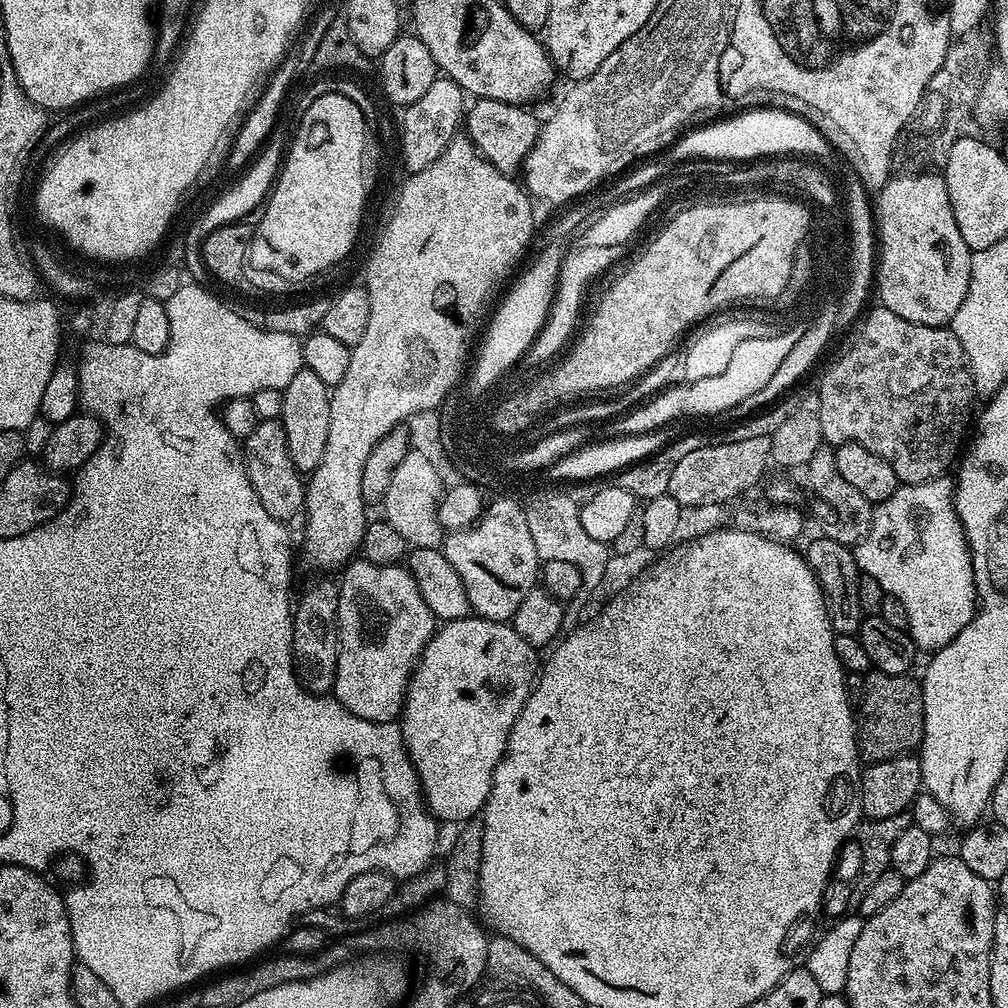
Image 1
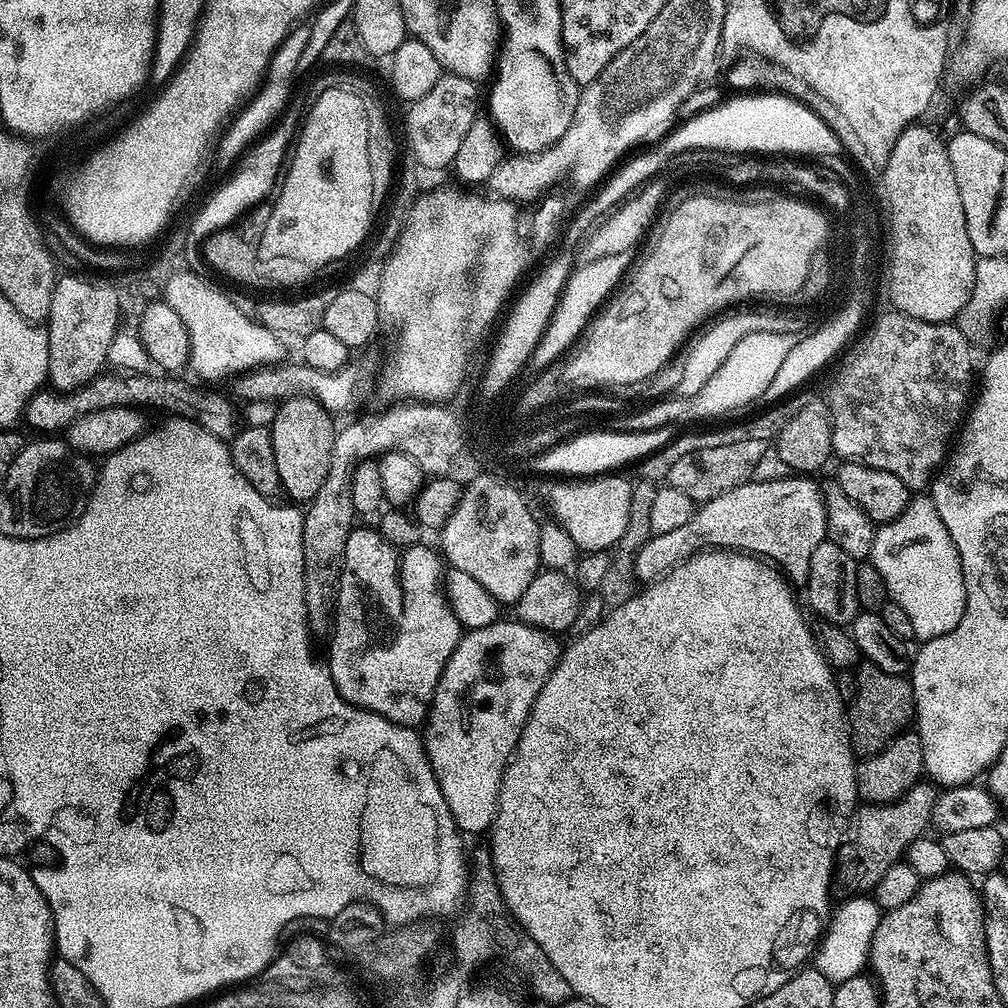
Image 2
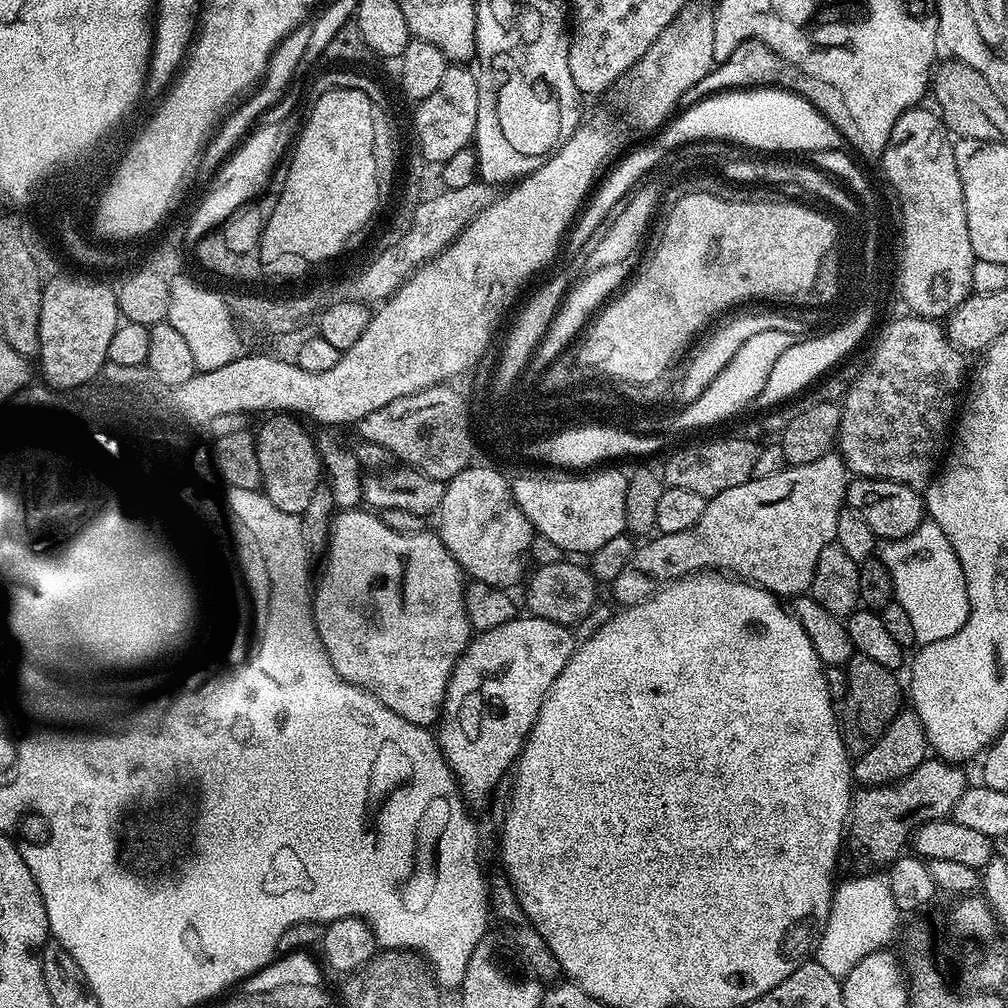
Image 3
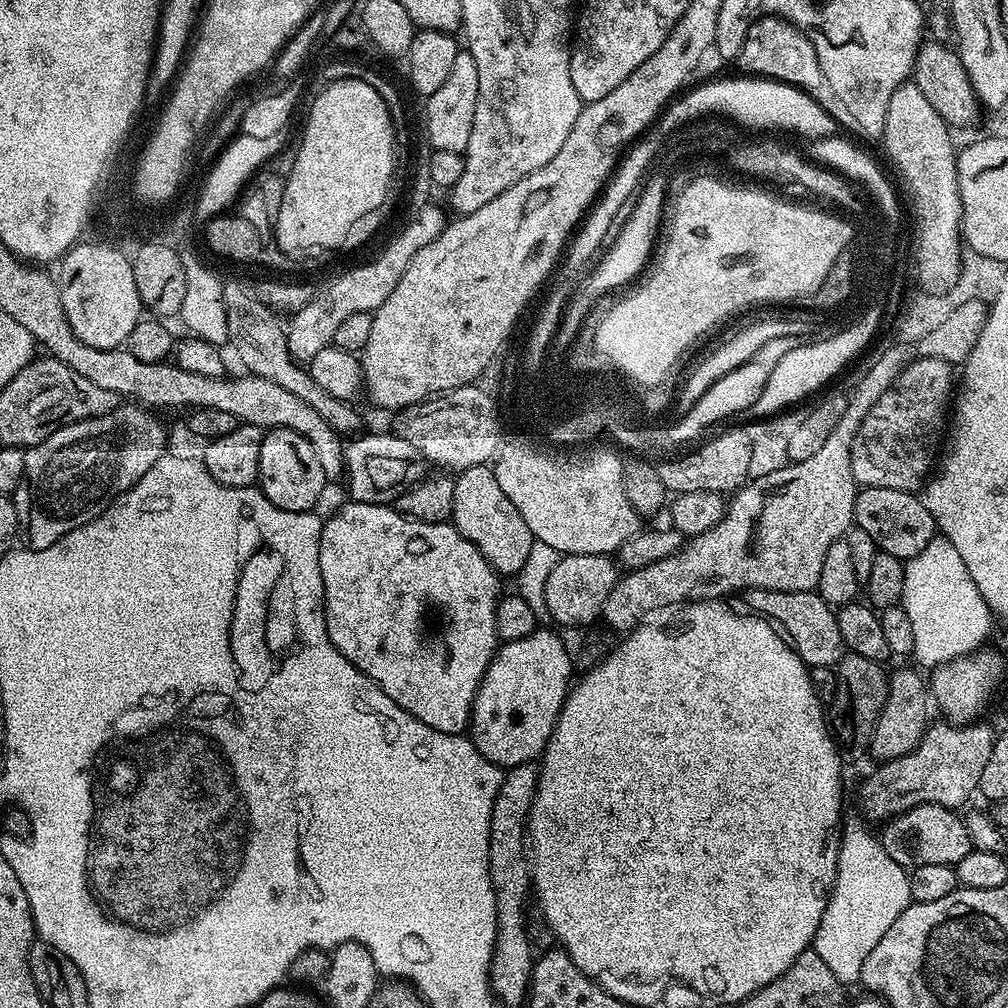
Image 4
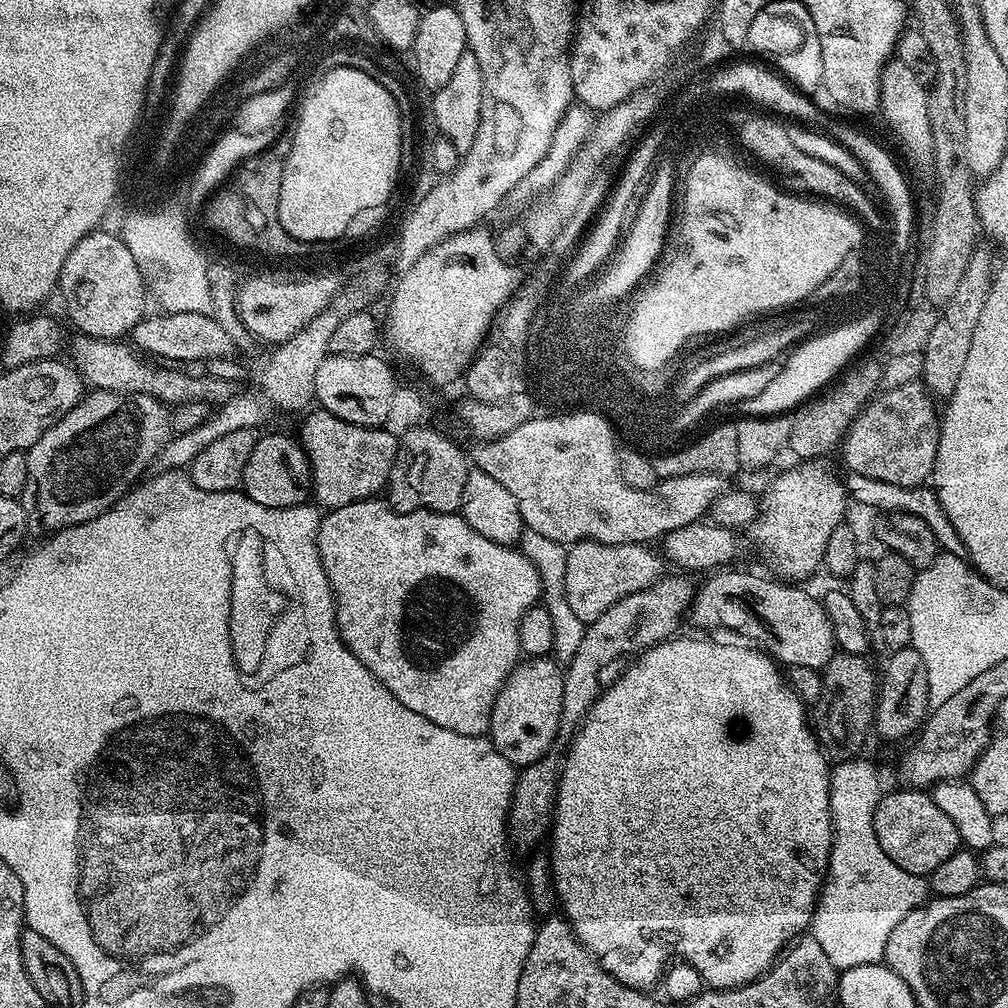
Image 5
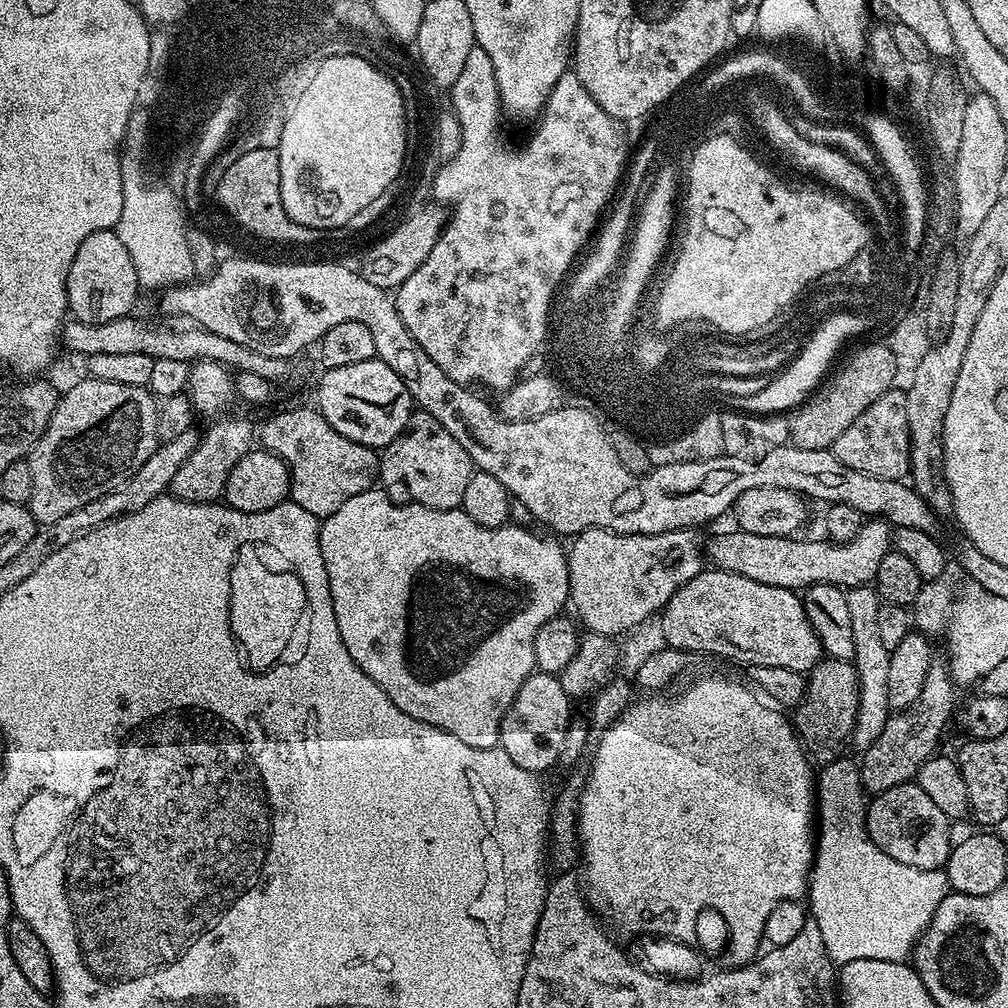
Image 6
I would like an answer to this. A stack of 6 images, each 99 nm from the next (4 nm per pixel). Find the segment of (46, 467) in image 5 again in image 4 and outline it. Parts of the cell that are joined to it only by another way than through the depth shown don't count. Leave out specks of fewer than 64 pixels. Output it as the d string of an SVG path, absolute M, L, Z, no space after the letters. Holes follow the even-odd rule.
M121 402L114 410L110 410L110 414L102 414L98 418L86 418L85 420L74 422L70 426L62 426L57 432L50 434L50 438L46 438L42 442L35 444L34 447L27 449L24 453L24 477L14 493L16 522L22 540L24 536L23 543L34 552L42 550L46 546L54 546L54 542L58 542L66 534L70 534L70 530L78 530L82 526L86 526L86 522L90 522L103 514L123 492L129 492L142 478L142 474L146 474L146 470L150 470L150 466L154 466L154 462L158 462L160 457L165 455L166 448L164 448L164 443L167 442L168 436L164 433L163 426L156 421L156 416L157 413L155 411L149 410L147 407L135 402Z

